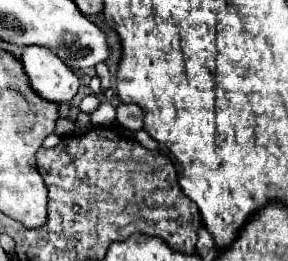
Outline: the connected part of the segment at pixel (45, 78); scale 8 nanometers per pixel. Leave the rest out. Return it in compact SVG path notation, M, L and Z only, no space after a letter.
M36 45L26 47L20 55L20 63L30 87L46 101L68 103L78 93L78 77L72 69L66 69L50 49Z

